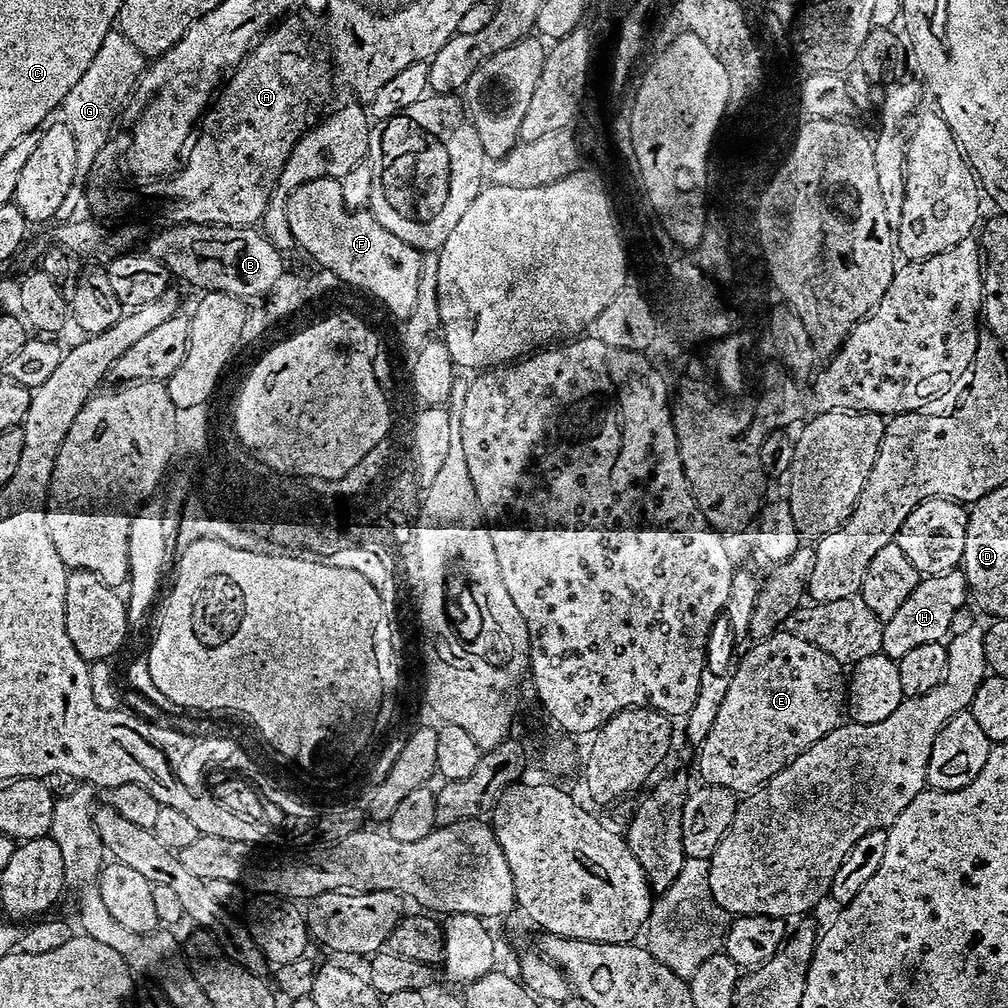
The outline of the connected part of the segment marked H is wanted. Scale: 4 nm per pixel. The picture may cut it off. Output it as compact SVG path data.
M960 570L941 576L923 577L910 594L910 598L902 602L897 613L883 621L880 651L898 662L917 646L941 643L953 631L952 623L955 622L956 615L963 610L964 603L968 604L969 600L967 580Z

